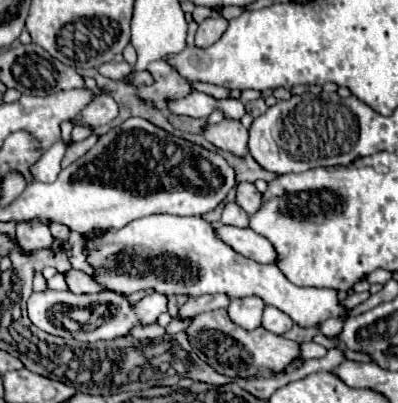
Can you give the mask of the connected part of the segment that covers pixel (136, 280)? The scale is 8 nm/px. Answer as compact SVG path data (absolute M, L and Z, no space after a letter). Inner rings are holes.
M147 216L141 220L133 220L133 224L127 224L121 230L107 230L103 238L87 238L87 252L89 262L93 264L95 272L99 274L97 282L107 286L113 292L137 292L145 288L153 288L157 292L171 294L187 294L187 296L203 296L203 294L219 294L225 292L231 298L243 298L243 296L259 296L265 304L275 306L283 310L295 324L299 326L317 326L325 322L331 316L337 316L345 312L345 308L339 306L337 290L331 288L299 288L291 284L283 272L273 264L257 264L241 254L237 254L229 244L225 244L217 232L215 226L199 216L181 218L181 216Z

